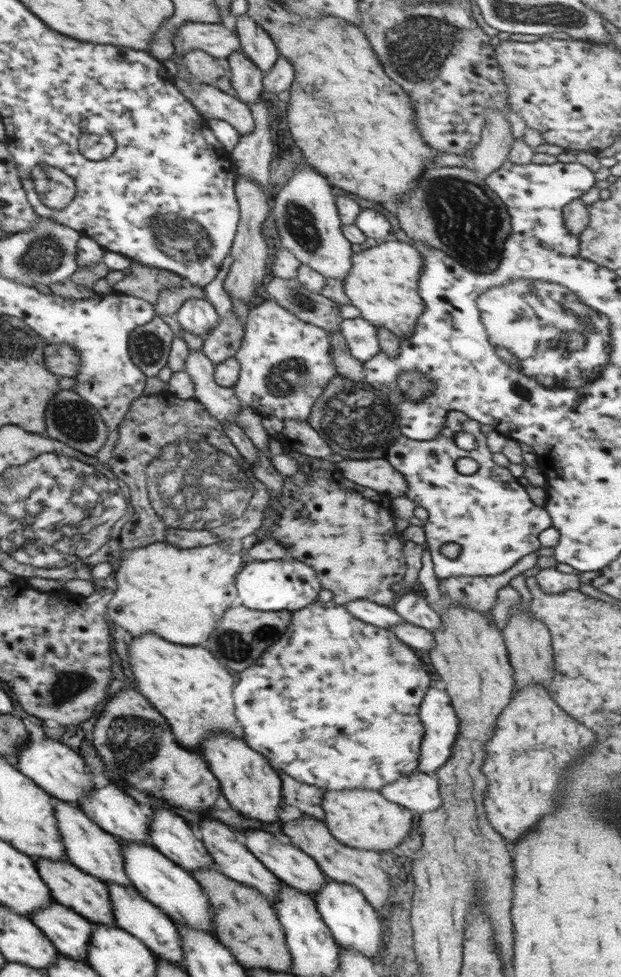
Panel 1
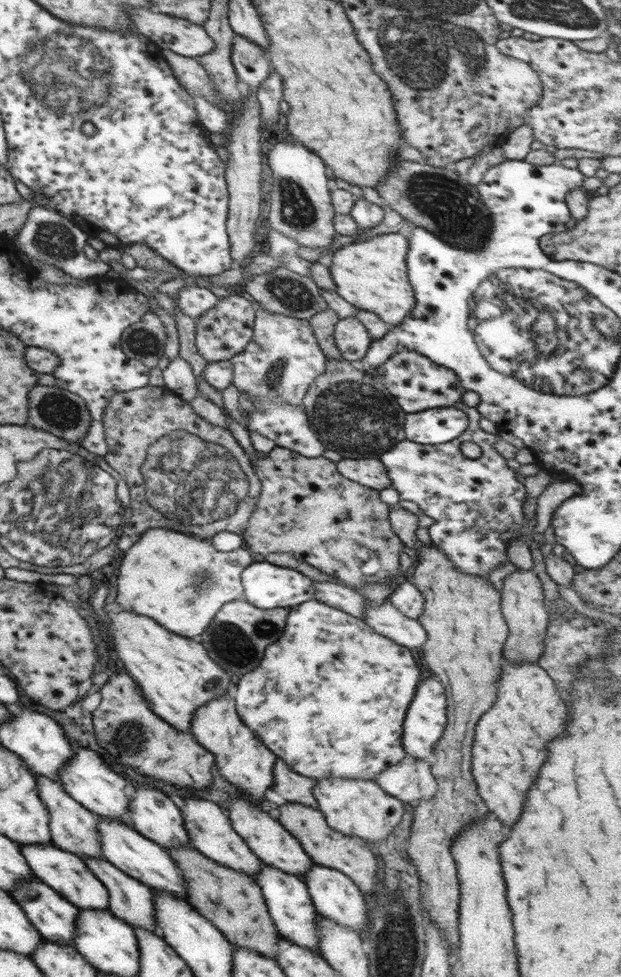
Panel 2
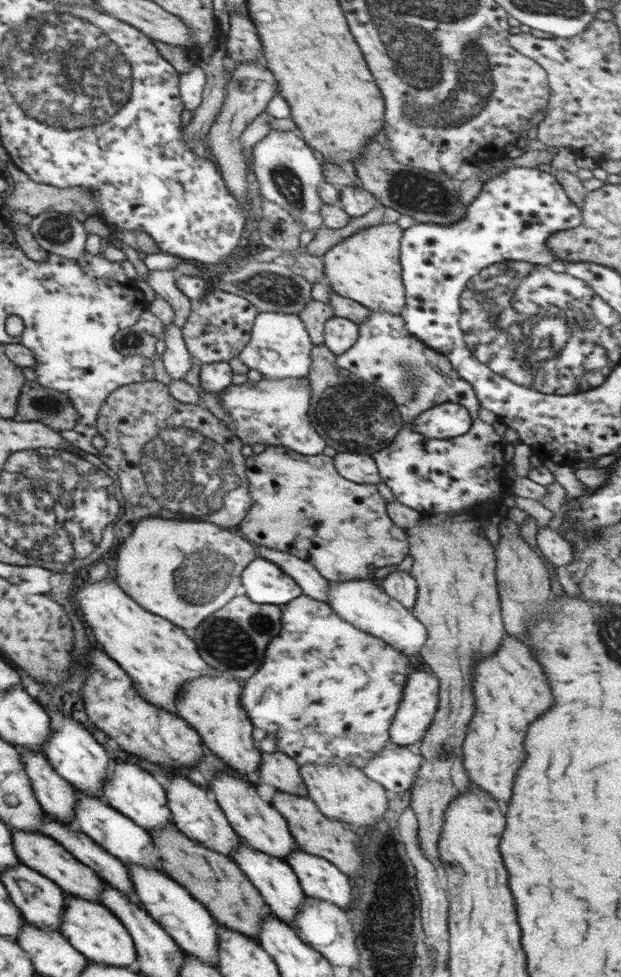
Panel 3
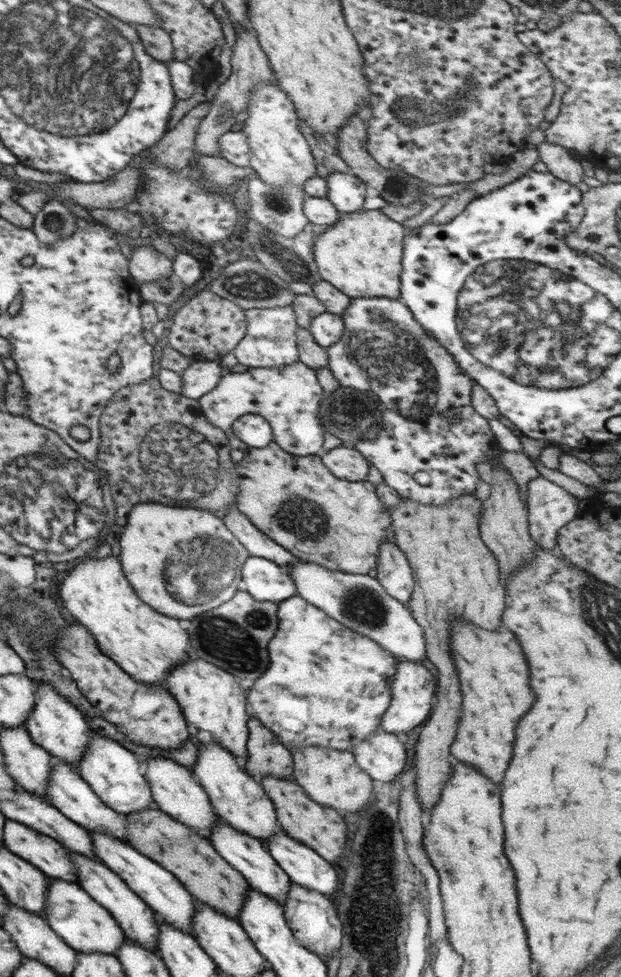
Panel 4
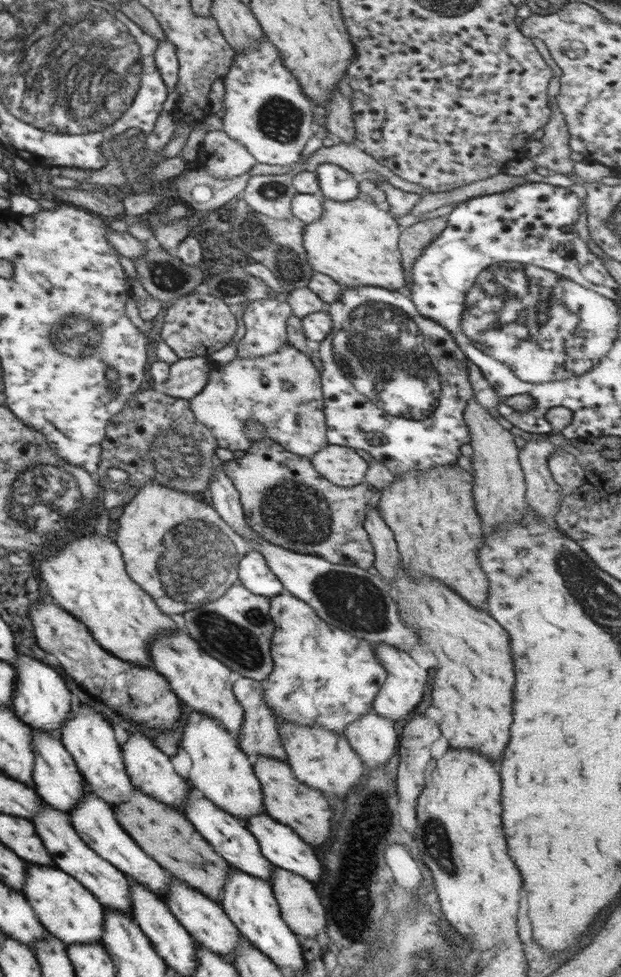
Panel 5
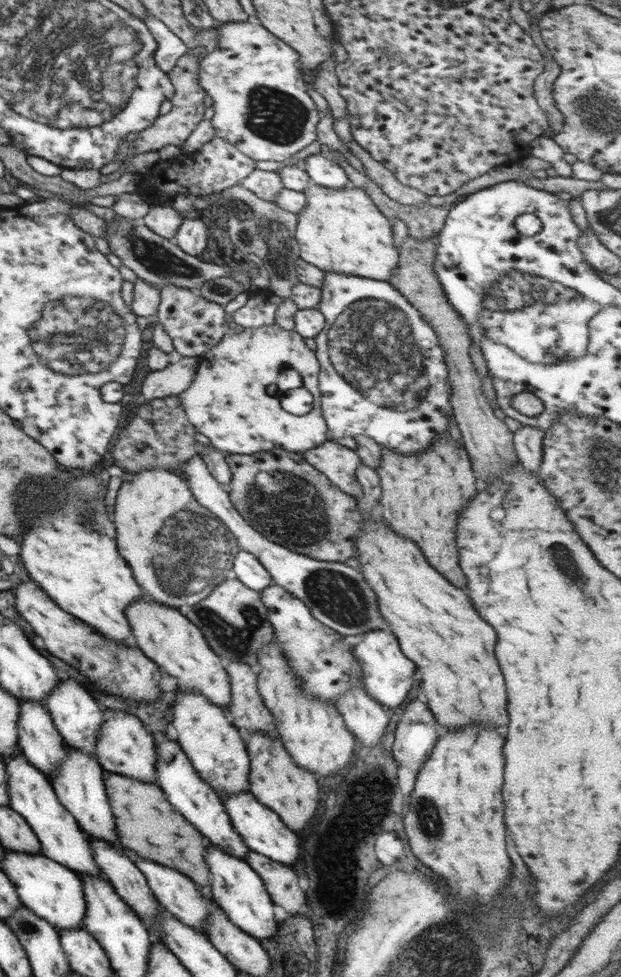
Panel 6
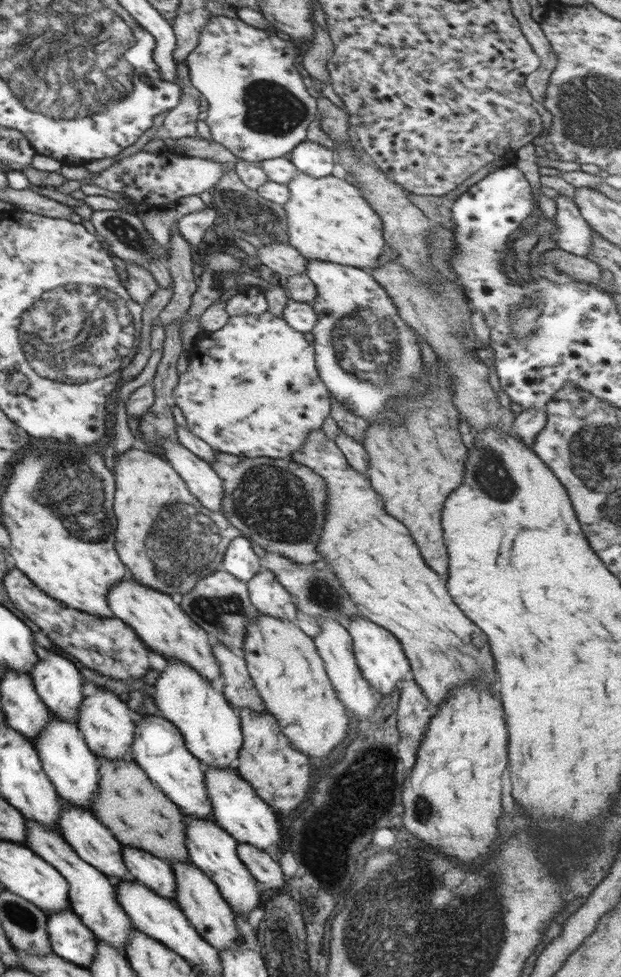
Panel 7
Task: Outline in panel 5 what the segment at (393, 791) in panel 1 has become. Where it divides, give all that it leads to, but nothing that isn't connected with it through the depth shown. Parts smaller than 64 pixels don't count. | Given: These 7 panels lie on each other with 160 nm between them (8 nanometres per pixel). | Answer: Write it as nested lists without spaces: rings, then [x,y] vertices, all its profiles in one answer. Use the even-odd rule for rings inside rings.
[[[370,709],[364,716],[348,724],[343,734],[363,763],[376,769],[386,766],[390,757],[397,754],[399,735],[394,723]]]

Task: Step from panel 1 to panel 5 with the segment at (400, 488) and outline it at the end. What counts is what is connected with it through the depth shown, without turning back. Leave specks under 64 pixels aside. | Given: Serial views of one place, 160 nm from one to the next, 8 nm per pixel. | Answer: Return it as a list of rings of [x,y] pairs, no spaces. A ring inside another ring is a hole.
[[[329,444],[309,457],[313,467],[334,485],[351,488],[365,481],[369,465],[353,448]]]

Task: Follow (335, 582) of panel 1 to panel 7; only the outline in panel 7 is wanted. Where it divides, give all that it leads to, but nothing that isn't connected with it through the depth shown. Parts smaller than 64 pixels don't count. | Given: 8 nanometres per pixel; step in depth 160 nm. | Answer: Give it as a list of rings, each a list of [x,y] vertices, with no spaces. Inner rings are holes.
[[[216,452],[215,461],[210,465],[222,479],[225,490],[222,515],[244,537],[248,536],[250,542],[294,562],[310,564],[324,558],[316,548],[328,506],[322,476],[291,458],[250,458]],[[316,518],[320,518],[320,522],[316,522]]]

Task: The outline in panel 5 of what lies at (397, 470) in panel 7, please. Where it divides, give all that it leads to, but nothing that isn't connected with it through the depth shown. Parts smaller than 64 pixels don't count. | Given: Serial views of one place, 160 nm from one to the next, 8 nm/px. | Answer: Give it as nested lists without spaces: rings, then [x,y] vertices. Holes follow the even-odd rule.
[[[456,463],[434,467],[433,470],[419,474],[418,471],[410,471],[406,475],[400,475],[393,480],[390,488],[380,491],[379,513],[386,526],[392,530],[395,541],[398,542],[398,551],[402,556],[403,566],[410,576],[432,576],[438,578],[442,584],[450,586],[454,592],[458,592],[468,604],[474,608],[486,610],[486,598],[488,598],[488,580],[482,568],[478,566],[478,558],[474,556],[476,550],[482,546],[482,530],[480,530],[480,518],[476,514],[474,501],[473,475],[461,468]]]

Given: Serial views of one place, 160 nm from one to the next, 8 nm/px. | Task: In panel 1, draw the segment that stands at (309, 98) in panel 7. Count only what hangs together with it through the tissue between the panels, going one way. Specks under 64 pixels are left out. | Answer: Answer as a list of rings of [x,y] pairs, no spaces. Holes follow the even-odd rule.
[[[303,160],[294,166],[294,175],[286,182],[283,189],[272,200],[270,215],[273,216],[278,234],[281,238],[281,246],[287,248],[301,262],[308,265],[322,276],[344,281],[351,267],[352,243],[343,235],[339,212],[335,197],[330,193],[331,185],[325,176],[322,176],[315,168]]]

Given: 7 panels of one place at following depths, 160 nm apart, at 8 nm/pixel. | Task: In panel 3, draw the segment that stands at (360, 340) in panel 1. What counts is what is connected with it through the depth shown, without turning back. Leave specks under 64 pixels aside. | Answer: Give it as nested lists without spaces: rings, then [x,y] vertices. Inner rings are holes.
[[[332,317],[324,323],[324,342],[334,354],[344,354],[356,341],[359,325],[342,317]]]

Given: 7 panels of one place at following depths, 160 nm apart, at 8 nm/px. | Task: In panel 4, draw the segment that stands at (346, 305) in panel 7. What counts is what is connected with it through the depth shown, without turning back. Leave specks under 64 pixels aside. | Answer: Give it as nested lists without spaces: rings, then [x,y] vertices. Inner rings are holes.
[[[353,298],[341,317],[345,331],[338,342],[325,348],[329,354],[327,368],[332,371],[339,386],[376,394],[381,407],[386,410],[377,437],[361,438],[353,444],[353,448],[378,468],[383,482],[394,488],[401,499],[414,500],[426,506],[442,506],[464,494],[474,494],[479,480],[482,480],[476,471],[476,464],[490,462],[487,452],[492,447],[498,447],[498,444],[494,441],[489,420],[472,407],[470,396],[473,380],[470,376],[459,367],[454,356],[439,340],[421,327],[412,311],[399,299]],[[448,410],[457,414],[457,423],[448,422],[442,416]],[[420,470],[431,476],[428,486],[421,486],[414,479],[414,474]]]

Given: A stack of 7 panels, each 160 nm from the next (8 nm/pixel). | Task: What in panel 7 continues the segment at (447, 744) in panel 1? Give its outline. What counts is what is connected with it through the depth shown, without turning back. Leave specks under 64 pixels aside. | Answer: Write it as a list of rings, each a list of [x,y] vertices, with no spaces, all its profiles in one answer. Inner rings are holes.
[[[365,617],[352,618],[346,628],[353,640],[353,653],[361,675],[382,695],[389,695],[411,670],[399,640],[388,630]]]

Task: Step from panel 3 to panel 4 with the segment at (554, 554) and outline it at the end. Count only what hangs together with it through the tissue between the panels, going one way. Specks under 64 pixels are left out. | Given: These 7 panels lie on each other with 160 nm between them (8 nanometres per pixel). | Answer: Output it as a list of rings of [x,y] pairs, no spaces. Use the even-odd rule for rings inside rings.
[[[542,476],[528,482],[527,508],[529,533],[542,550],[558,550],[558,531],[580,513],[572,494]]]

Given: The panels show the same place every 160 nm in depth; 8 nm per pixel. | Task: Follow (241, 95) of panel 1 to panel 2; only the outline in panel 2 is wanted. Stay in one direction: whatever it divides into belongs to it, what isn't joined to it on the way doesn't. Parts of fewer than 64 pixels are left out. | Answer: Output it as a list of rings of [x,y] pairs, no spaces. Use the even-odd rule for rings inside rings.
[[[234,36],[231,59],[238,80],[251,89],[257,90],[273,72],[267,52],[244,36]]]

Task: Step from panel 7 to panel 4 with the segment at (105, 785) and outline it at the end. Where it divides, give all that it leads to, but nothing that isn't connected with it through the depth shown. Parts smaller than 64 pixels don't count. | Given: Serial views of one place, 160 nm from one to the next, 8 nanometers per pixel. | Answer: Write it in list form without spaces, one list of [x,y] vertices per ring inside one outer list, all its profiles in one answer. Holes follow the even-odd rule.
[[[158,808],[125,815],[125,825],[127,842],[138,849],[138,852],[160,863],[168,872],[174,873],[200,903],[237,920],[250,886],[242,873],[216,852],[208,838],[200,836],[194,829]]]

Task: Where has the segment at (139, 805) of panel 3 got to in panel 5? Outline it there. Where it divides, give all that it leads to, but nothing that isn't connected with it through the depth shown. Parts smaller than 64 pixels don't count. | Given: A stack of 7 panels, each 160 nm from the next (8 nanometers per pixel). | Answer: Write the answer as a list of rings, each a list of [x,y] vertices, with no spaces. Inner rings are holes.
[[[78,704],[77,708],[71,708],[71,713],[61,726],[59,738],[72,755],[84,782],[102,800],[112,807],[130,800],[132,791],[136,788],[124,767],[124,757],[115,737],[115,730],[101,712],[87,704]]]

